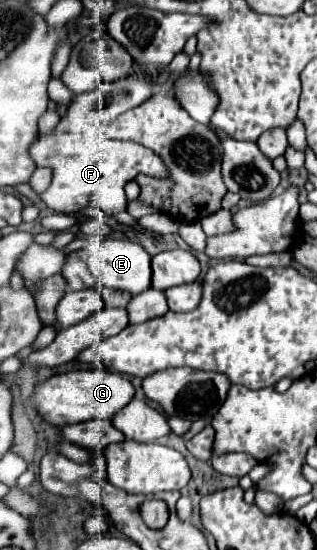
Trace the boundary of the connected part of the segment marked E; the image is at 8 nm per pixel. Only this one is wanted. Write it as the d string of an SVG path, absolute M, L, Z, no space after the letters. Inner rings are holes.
M91 237L89 239L89 253L91 253L91 259L89 259L89 269L95 277L99 277L99 283L103 287L109 287L109 289L121 289L121 291L127 291L127 293L133 293L133 295L139 295L143 291L147 291L151 287L151 255L135 241L129 241L129 239L109 239L109 237Z

